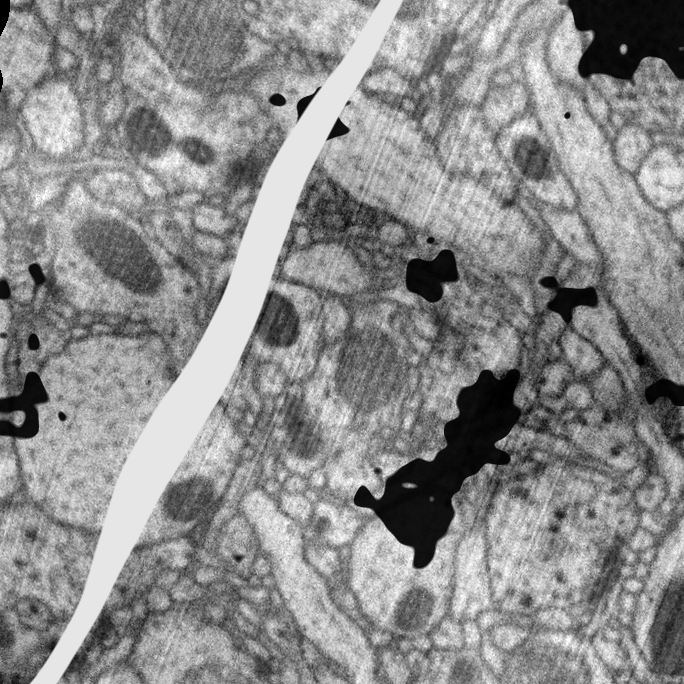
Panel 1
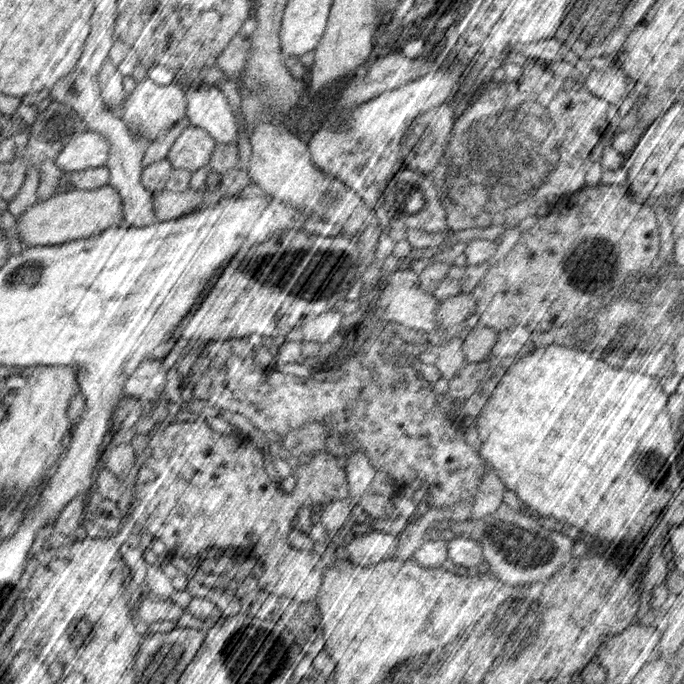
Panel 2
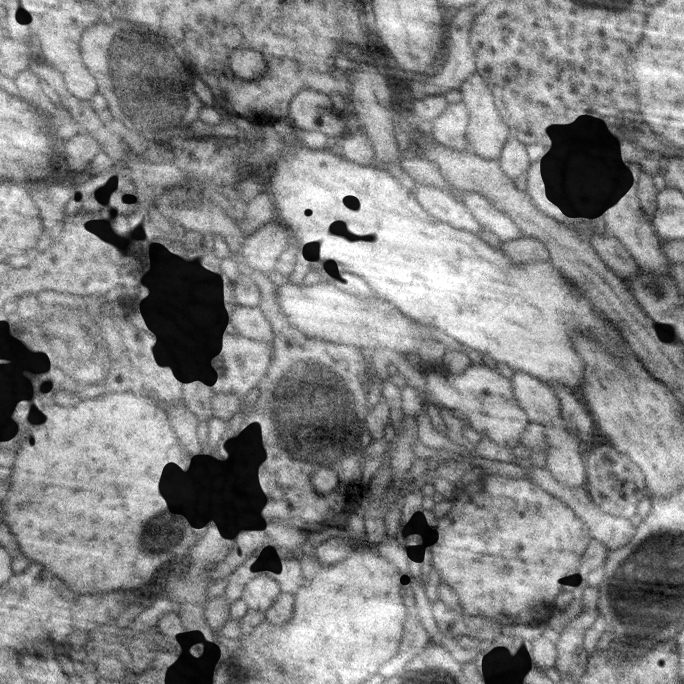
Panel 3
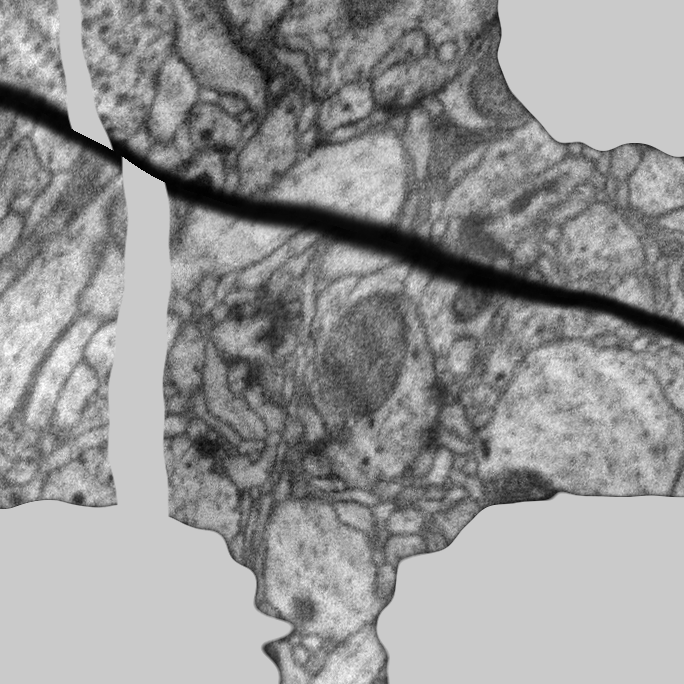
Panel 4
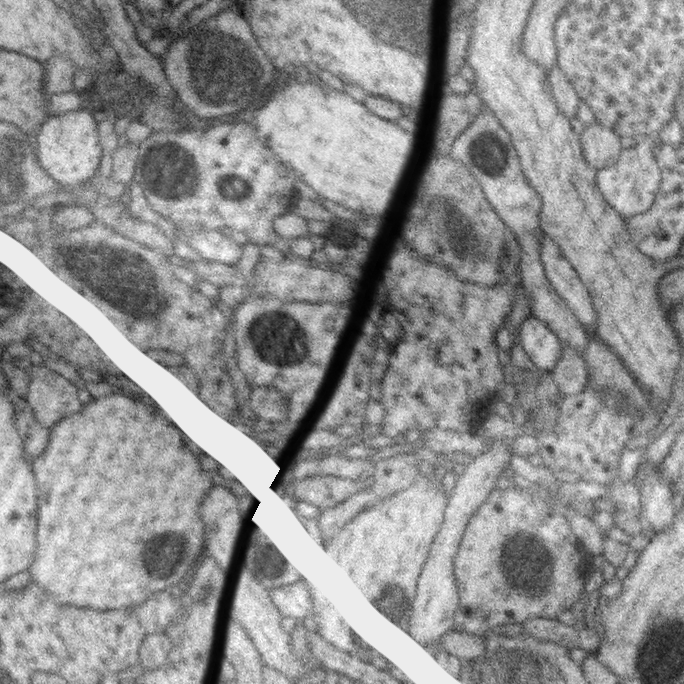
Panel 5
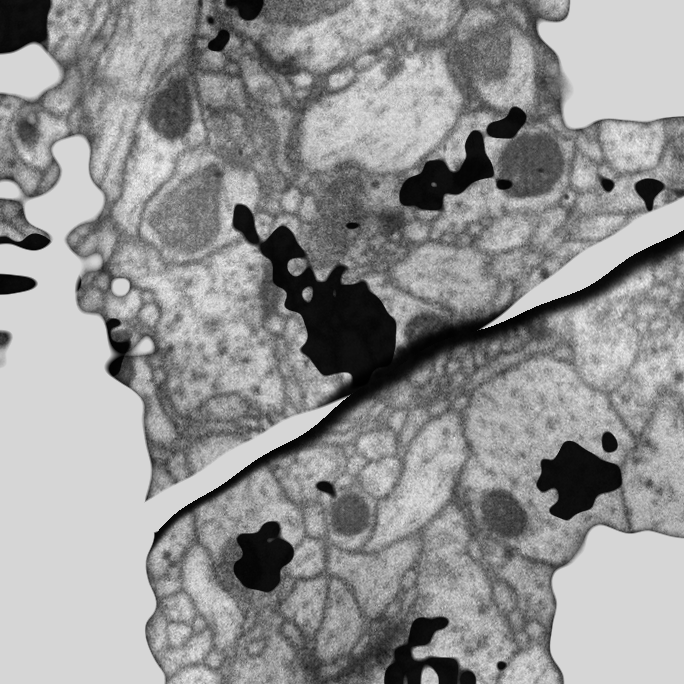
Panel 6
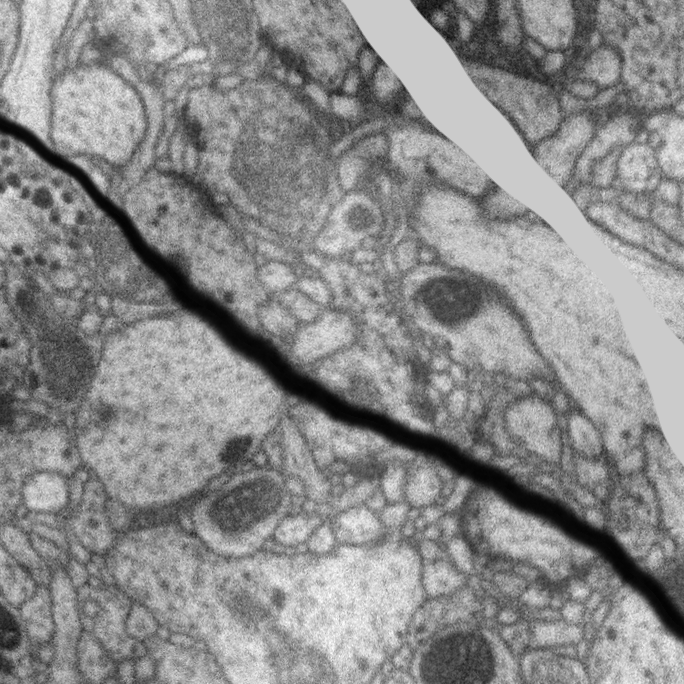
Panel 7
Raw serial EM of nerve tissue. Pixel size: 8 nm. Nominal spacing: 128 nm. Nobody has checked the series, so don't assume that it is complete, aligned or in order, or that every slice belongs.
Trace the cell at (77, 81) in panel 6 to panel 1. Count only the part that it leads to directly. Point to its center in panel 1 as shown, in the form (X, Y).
(632, 142)

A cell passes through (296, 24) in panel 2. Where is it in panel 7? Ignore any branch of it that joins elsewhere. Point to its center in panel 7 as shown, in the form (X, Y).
(550, 13)

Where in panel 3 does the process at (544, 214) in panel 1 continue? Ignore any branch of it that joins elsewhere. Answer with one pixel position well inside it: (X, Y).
(440, 203)

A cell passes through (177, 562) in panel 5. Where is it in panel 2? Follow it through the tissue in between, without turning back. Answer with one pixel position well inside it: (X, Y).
(589, 446)

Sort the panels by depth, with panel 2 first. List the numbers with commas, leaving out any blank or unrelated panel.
2, 7, 3, 4, 1, 5, 6

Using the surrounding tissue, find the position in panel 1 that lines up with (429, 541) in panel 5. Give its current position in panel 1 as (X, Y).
(455, 533)

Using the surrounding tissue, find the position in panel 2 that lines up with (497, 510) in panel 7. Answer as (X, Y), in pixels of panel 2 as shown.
(256, 507)

